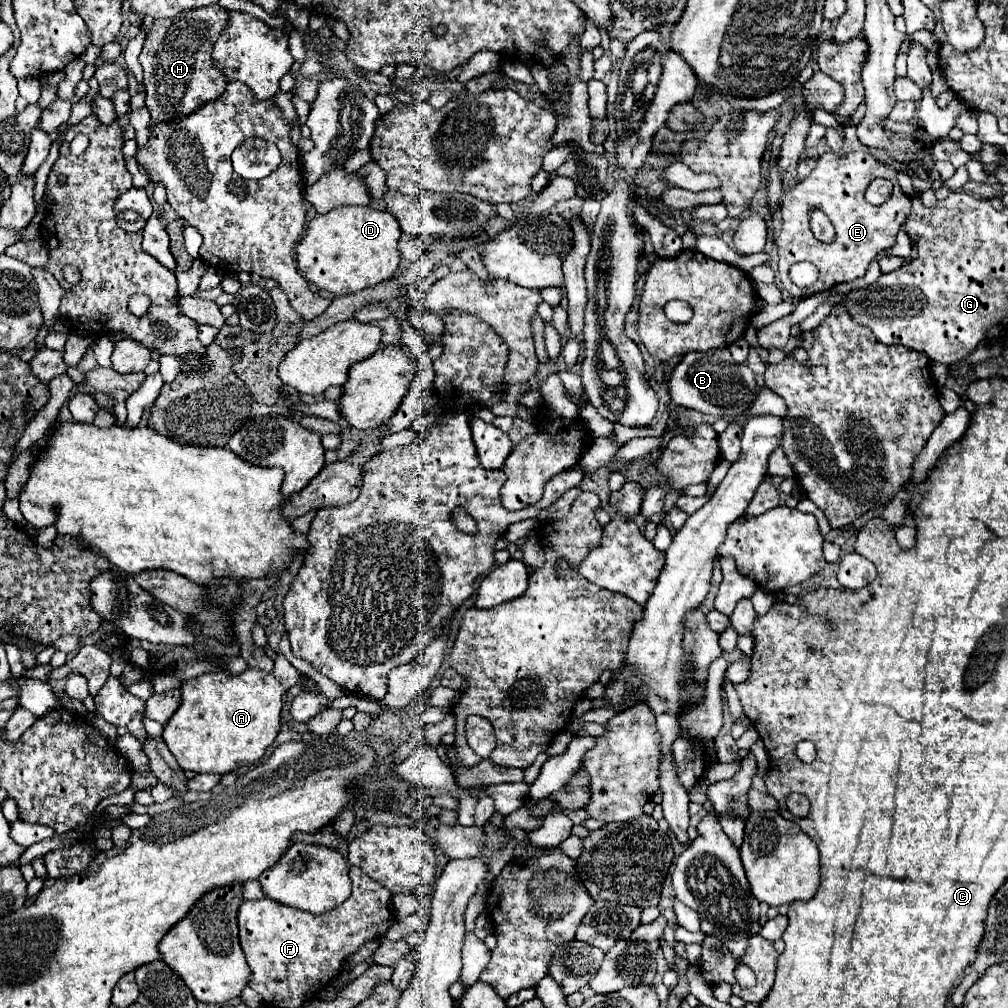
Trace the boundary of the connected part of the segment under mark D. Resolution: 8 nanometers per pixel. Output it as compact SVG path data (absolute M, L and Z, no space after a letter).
M342 206L326 214L316 214L296 244L296 262L306 280L334 296L348 296L372 288L394 276L400 264L398 220L372 206Z

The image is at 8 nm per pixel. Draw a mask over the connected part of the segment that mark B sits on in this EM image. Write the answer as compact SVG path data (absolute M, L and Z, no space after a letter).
M718 348L712 352L688 352L670 376L670 396L674 404L716 418L734 418L736 414L742 414L754 398L754 388L756 382L752 370L734 362L728 348Z

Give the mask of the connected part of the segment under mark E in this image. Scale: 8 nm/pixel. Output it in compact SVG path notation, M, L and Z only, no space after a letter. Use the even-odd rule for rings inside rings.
M864 150L848 152L844 158L838 158L832 152L822 154L814 170L808 174L808 178L804 178L794 188L790 188L782 198L782 206L780 206L782 230L776 240L776 246L780 254L780 280L784 290L788 290L790 296L812 296L816 292L830 290L834 284L862 278L870 262L876 258L876 254L896 244L896 234L910 214L910 204L912 204L910 198L904 196L904 192L898 186L896 172L890 166L884 166L878 160L874 160L868 152ZM878 176L894 184L894 192L884 202L884 206L872 206L864 200L864 190ZM814 208L820 208L826 216L830 216L836 228L834 242L824 244L812 236L810 210ZM804 260L814 264L820 276L812 286L798 288L790 280L788 270L792 264L804 262Z

